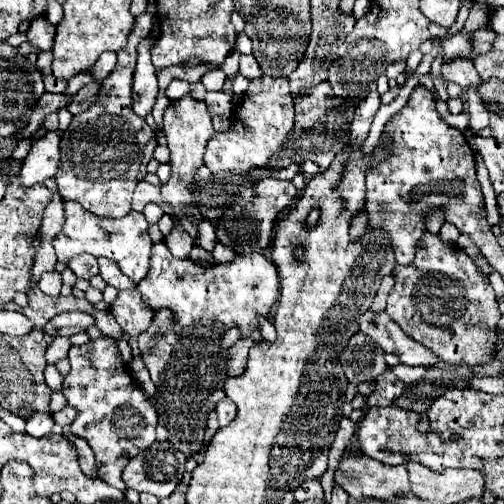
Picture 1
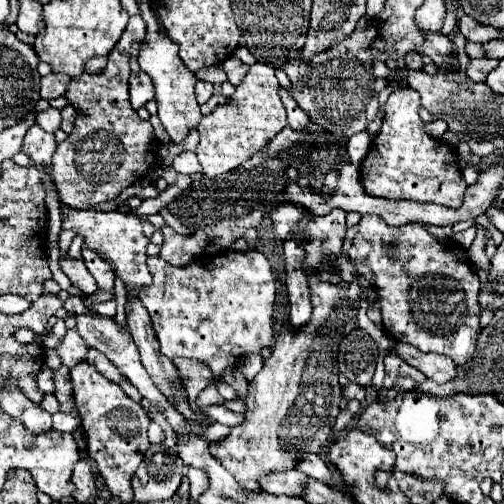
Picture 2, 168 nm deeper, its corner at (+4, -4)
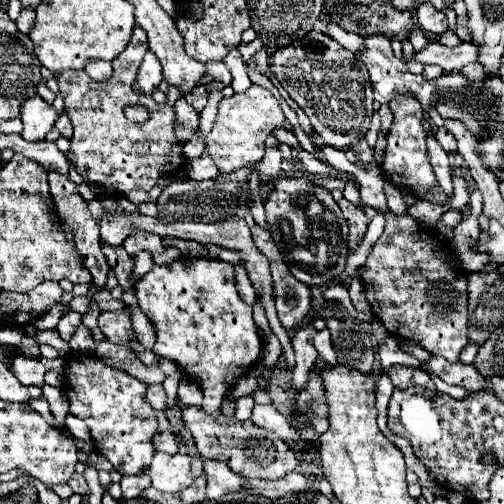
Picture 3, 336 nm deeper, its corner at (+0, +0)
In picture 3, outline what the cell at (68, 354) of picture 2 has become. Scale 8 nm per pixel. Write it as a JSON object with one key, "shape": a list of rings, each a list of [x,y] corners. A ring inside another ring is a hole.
{"shape":[[[91,300],[90,309],[82,316],[82,322],[94,332],[94,338],[96,338],[96,340],[102,340],[102,334],[100,334],[100,330],[98,330],[98,317],[100,313],[101,310],[98,305]]]}

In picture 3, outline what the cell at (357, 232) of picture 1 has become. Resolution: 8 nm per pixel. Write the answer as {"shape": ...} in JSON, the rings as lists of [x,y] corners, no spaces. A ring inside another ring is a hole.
{"shape":[[[324,146],[322,152],[330,166],[354,176],[362,202],[386,216],[384,234],[374,244],[364,268],[360,270],[360,280],[364,284],[364,292],[374,316],[390,334],[398,334],[402,338],[418,342],[432,356],[442,356],[448,362],[458,362],[462,348],[468,344],[466,274],[450,270],[444,260],[436,258],[432,248],[434,244],[438,244],[438,238],[434,232],[428,232],[428,228],[420,228],[410,216],[394,216],[388,210],[382,190],[382,168],[358,168],[356,164],[346,160],[344,152],[336,152],[330,146]]]}

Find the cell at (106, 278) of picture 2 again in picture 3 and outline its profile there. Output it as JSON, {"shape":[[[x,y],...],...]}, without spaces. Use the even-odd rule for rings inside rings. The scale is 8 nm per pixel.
{"shape":[[[50,172],[50,178],[48,178],[48,184],[50,184],[50,194],[54,198],[54,204],[56,204],[56,210],[58,210],[58,216],[70,226],[72,230],[72,236],[74,236],[74,244],[82,256],[82,262],[84,266],[90,270],[92,274],[92,284],[96,286],[104,286],[106,284],[106,276],[108,276],[108,262],[100,250],[100,228],[98,228],[98,222],[92,218],[90,210],[88,210],[88,204],[82,200],[82,196],[78,194],[78,190],[74,188],[76,184],[68,178],[68,176],[62,176],[58,172]]]}

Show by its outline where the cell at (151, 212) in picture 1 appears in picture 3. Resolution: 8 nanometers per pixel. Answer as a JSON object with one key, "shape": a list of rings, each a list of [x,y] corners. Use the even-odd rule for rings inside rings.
{"shape":[[[134,232],[126,242],[124,242],[126,250],[130,254],[138,254],[142,250],[150,250],[150,252],[162,252],[164,244],[160,236],[154,236],[150,232]]]}

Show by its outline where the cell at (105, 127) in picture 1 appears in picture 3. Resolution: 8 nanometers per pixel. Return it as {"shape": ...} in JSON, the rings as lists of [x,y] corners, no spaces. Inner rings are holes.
{"shape":[[[136,26],[126,50],[112,60],[114,72],[108,80],[96,82],[84,70],[66,70],[58,74],[66,114],[74,126],[66,158],[76,162],[76,170],[84,180],[106,188],[110,194],[128,194],[132,190],[150,192],[160,176],[172,176],[186,166],[186,154],[182,150],[184,142],[174,134],[174,126],[178,124],[174,108],[170,104],[158,104],[152,96],[142,96],[132,90],[132,82],[136,82],[140,62],[148,50],[146,44],[144,30]],[[128,104],[144,104],[152,118],[144,124],[130,122],[124,116]]]}

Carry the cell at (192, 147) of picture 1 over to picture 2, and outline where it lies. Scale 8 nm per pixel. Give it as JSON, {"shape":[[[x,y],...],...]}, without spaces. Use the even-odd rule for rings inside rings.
{"shape":[[[140,4],[142,8],[142,18],[146,20],[146,46],[140,48],[140,54],[138,54],[138,64],[140,68],[152,78],[154,82],[154,92],[156,92],[156,104],[158,104],[158,116],[160,116],[160,122],[164,124],[170,140],[174,144],[180,144],[184,142],[184,138],[188,136],[190,130],[194,130],[198,124],[200,124],[200,104],[196,102],[196,96],[194,96],[194,84],[196,84],[196,76],[194,72],[190,72],[184,62],[180,60],[178,56],[178,44],[172,42],[166,32],[164,32],[164,26],[160,24],[160,20],[156,18],[156,14],[152,12],[150,4]]]}

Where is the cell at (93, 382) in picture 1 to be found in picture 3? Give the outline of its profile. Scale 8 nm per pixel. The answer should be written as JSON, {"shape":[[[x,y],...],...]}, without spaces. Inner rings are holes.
{"shape":[[[70,352],[66,356],[66,380],[64,380],[64,394],[70,402],[70,414],[76,418],[82,418],[92,434],[92,440],[96,444],[96,450],[112,462],[112,466],[120,474],[142,474],[142,468],[148,468],[154,456],[152,438],[158,430],[158,420],[152,410],[152,406],[146,400],[146,388],[148,384],[130,376],[124,370],[112,368],[104,364],[96,354],[80,354]]]}

